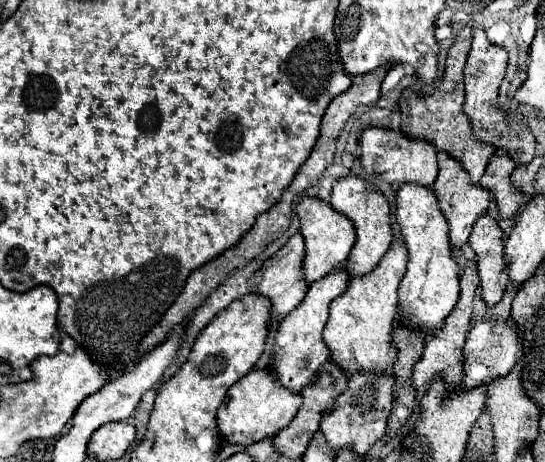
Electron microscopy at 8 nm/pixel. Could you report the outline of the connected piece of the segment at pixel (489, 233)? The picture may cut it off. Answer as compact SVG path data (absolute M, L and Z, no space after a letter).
M482 213L474 223L468 241L476 253L480 291L488 305L496 305L506 291L508 271L504 261L504 231L490 213Z

